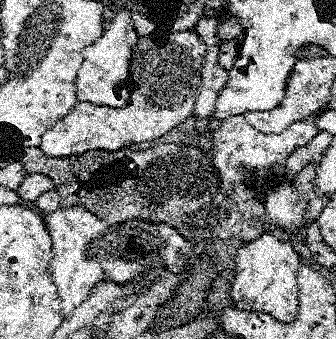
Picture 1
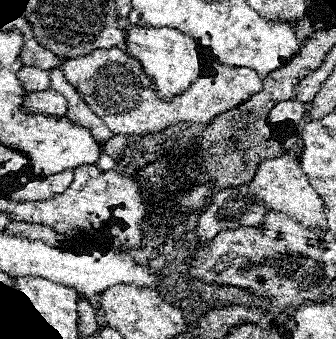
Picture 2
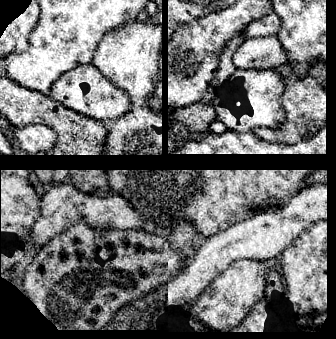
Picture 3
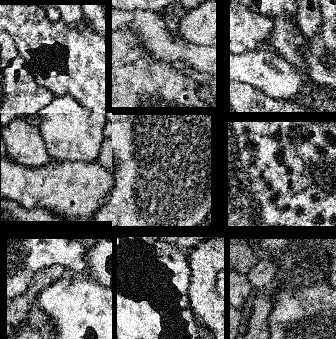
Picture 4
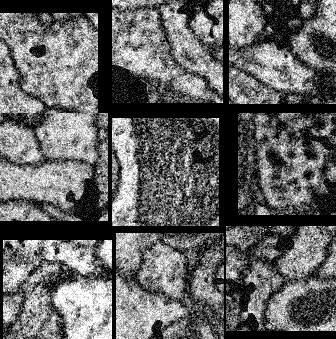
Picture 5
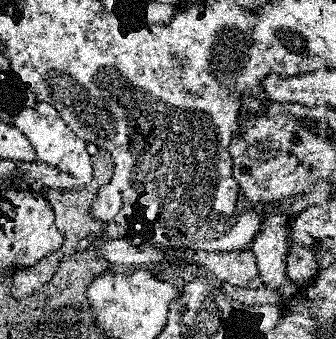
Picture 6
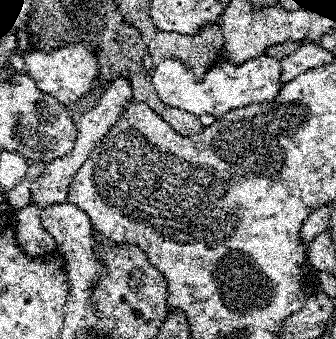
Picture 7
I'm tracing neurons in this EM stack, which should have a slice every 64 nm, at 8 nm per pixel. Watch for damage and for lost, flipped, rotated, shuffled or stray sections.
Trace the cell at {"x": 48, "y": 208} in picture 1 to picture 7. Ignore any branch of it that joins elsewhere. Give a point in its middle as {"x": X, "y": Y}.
{"x": 35, "y": 242}

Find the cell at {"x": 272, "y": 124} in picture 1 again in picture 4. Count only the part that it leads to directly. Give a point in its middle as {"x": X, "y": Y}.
{"x": 23, "y": 97}

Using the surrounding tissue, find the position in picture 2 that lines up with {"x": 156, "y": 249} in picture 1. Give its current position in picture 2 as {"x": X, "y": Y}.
{"x": 220, "y": 230}

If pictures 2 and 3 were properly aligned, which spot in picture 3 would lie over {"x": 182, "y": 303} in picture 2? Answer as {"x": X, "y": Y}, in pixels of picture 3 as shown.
{"x": 182, "y": 294}

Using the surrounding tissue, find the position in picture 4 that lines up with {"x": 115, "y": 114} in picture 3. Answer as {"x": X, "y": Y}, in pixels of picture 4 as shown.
{"x": 167, "y": 241}

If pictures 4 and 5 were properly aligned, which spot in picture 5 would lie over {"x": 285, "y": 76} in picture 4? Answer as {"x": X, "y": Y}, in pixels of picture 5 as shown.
{"x": 284, "y": 68}

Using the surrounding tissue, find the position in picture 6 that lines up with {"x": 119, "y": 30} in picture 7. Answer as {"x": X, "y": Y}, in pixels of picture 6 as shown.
{"x": 77, "y": 275}

